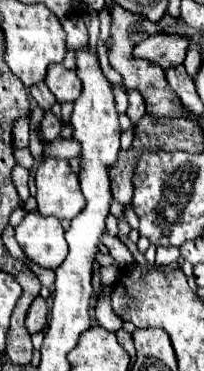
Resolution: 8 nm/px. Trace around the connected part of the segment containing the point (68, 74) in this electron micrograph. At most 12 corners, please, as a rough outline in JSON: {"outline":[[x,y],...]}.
{"outline":[[74,53],[48,67],[44,81],[58,103],[74,101],[82,91]]}

